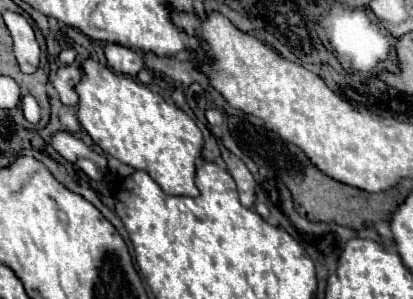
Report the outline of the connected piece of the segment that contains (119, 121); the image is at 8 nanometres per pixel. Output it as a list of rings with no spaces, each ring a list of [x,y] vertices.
[[[94,59],[82,63],[82,79],[74,91],[80,97],[78,121],[96,145],[118,161],[150,173],[168,195],[198,195],[194,171],[202,157],[202,133],[180,107],[166,103],[146,85],[132,77],[118,75]]]

